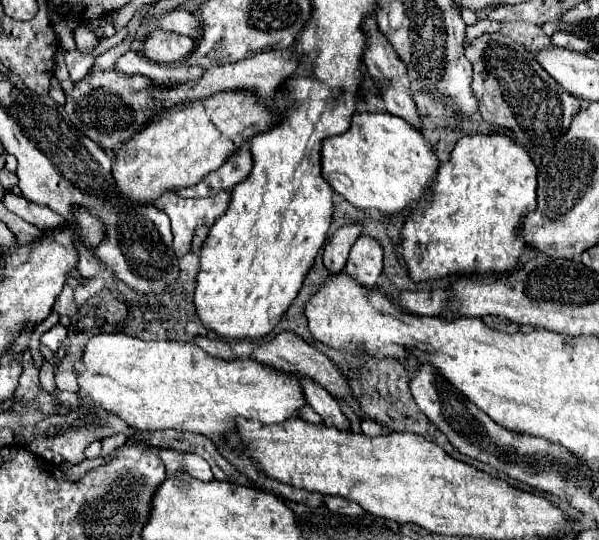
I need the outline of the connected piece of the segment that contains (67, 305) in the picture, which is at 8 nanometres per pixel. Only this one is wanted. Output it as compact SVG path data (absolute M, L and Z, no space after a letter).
M67 285L67 287L63 289L63 293L61 293L61 297L57 297L53 311L55 311L57 315L61 315L61 317L63 317L63 315L73 317L73 315L77 313L77 305L75 305L75 301L73 301L73 289L71 289L71 285Z

